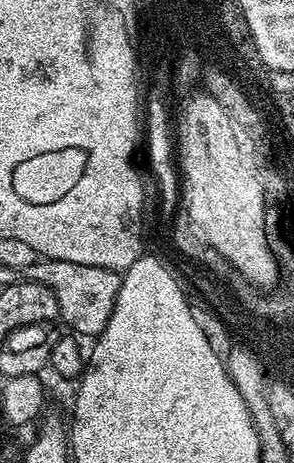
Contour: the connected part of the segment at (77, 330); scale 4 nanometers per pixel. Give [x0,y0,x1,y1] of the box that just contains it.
[24,260,121,340]

